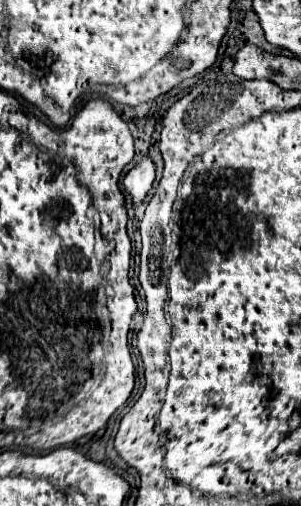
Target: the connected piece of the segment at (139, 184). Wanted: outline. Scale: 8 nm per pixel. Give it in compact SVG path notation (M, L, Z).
M143 158L139 164L135 164L135 168L131 168L125 174L123 186L131 194L133 208L137 208L145 200L147 192L151 190L153 180L155 180L155 166L153 166L153 162L149 158Z

